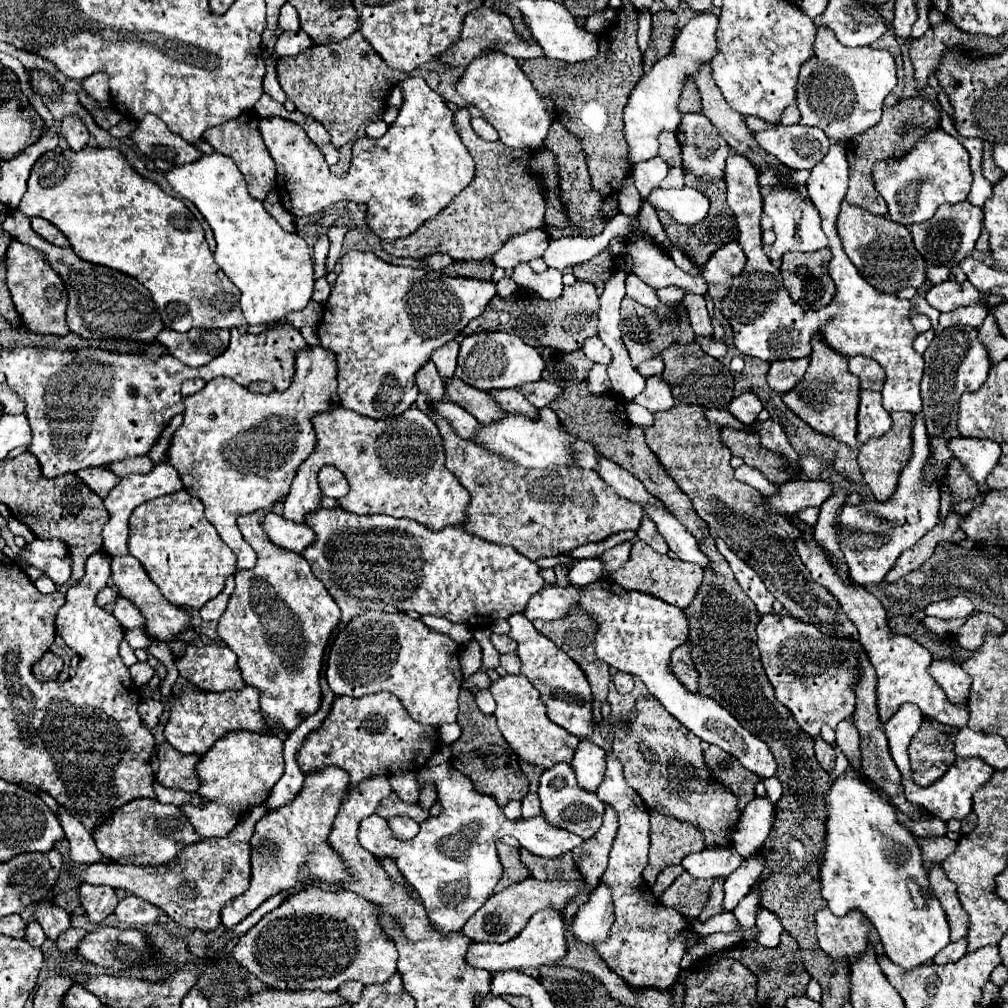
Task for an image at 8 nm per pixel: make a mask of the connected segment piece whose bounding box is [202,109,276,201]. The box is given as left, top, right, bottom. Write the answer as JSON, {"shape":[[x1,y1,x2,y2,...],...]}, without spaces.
{"shape":[[250,109,236,119,230,119,228,123,222,123,218,127,212,127,212,129,204,131,202,139,206,143,210,143,216,153,222,153,222,155,230,157,238,165,240,173,244,175,246,185,248,185,248,193,254,199,264,201,276,187,276,163,272,161,272,157,270,157,270,153,268,153,268,149,262,141,262,135,258,131,258,121,260,121,260,117]]}

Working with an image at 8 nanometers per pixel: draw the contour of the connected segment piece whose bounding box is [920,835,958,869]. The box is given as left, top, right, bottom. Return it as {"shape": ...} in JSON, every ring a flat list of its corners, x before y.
{"shape":[[928,837,926,845,920,845,920,849,924,851,924,867,928,869,930,863,942,863,948,855,952,855,956,851,956,841,944,837]]}

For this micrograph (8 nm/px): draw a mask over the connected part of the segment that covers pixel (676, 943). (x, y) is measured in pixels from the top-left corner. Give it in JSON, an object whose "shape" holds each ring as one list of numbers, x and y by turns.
{"shape":[[616,755,606,757,606,775,598,787,598,797,618,813,618,831,610,849,608,867,602,875,602,883,608,883,614,897,616,921,610,929,606,941,596,943,596,953,606,961,606,965,616,971,620,979,632,989,670,989,680,975,680,959,686,953,688,939,684,931,692,931,696,937,708,937,718,931,734,931,736,917,732,913,714,915,708,921,688,921,672,907,664,907,656,897,652,897,650,887,642,879,642,871,648,865,648,845,650,845,650,815,648,807,640,795,628,787,622,765]]}

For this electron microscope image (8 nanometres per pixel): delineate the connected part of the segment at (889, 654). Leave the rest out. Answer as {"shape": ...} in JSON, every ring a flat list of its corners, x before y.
{"shape":[[800,531,800,537,794,539,794,549,800,555,802,563,806,565,806,569,810,571,812,579,816,583,820,583,822,587,826,587,838,599,842,611,856,625,858,635,860,635,860,643,864,645,868,659,874,665,876,675,878,675,876,697,878,697,880,721,886,723,894,715,894,711,898,711,900,703,914,703,914,705,920,707,920,711,926,717,936,719,938,723,952,725,952,727,958,727,958,729,966,727,968,709,966,707,954,707,952,703,948,703,948,697,944,695,944,691,928,675,928,663,932,661,930,651,924,649,922,645,918,645,910,637,900,637,900,635,890,633,890,629,886,625,886,611,880,605,880,601,872,593,868,593,864,587,854,583,852,579,848,579,848,581,840,579,834,563,830,561,830,555,820,547,820,543,814,539,812,533]]}

